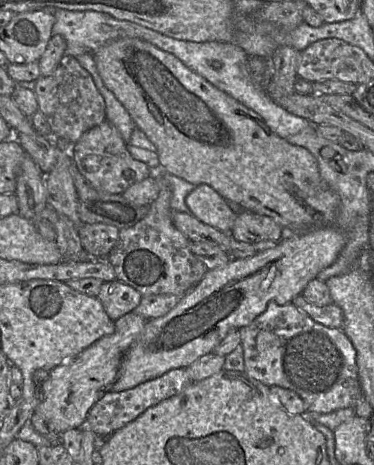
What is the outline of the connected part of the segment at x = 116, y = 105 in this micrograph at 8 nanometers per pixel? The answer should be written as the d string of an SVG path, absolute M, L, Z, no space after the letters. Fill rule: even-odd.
M87 52L75 58L77 58L81 66L90 73L98 91L104 98L106 105L106 120L115 126L124 142L128 144L132 132L136 128L130 114L120 104L114 94L104 85L97 71L93 55ZM89 59L93 59L93 62Z

